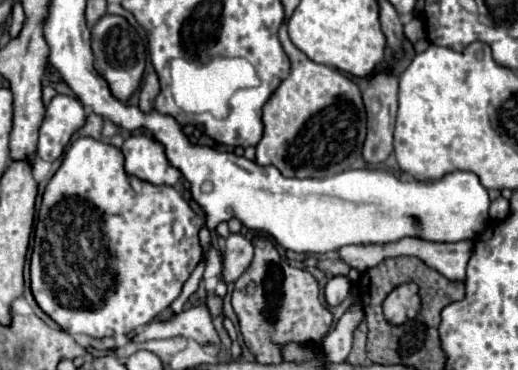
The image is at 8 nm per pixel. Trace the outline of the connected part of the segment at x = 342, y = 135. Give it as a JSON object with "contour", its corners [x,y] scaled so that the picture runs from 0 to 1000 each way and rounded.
{"contour":[[[556,51],[537,78],[548,143],[564,170],[560,203],[510,284],[510,365],[494,392],[494,441],[529,446],[544,473],[614,478],[649,473],[680,451],[699,419],[707,376],[707,300],[691,230],[645,181],[595,159],[552,89]]]}

